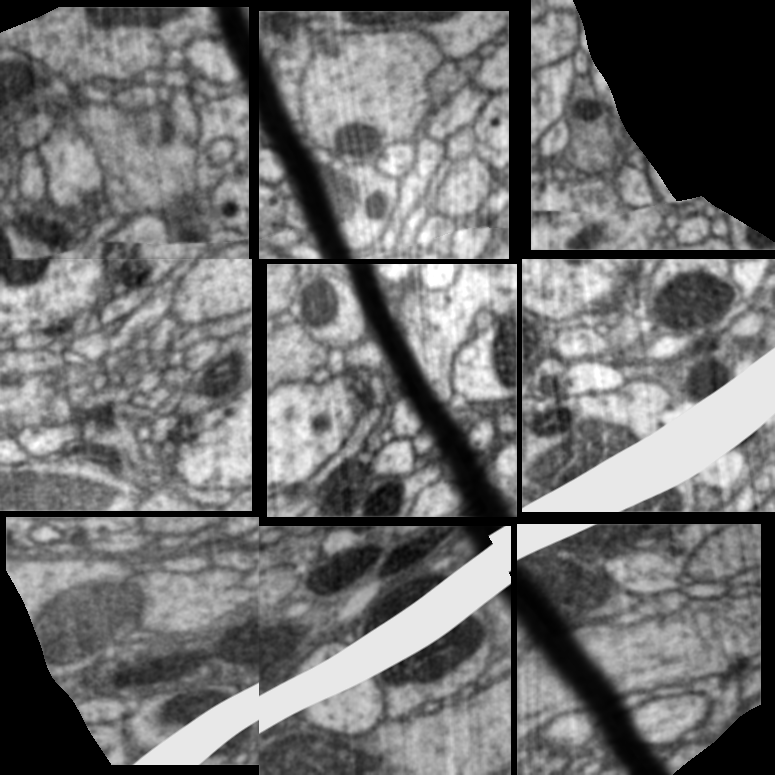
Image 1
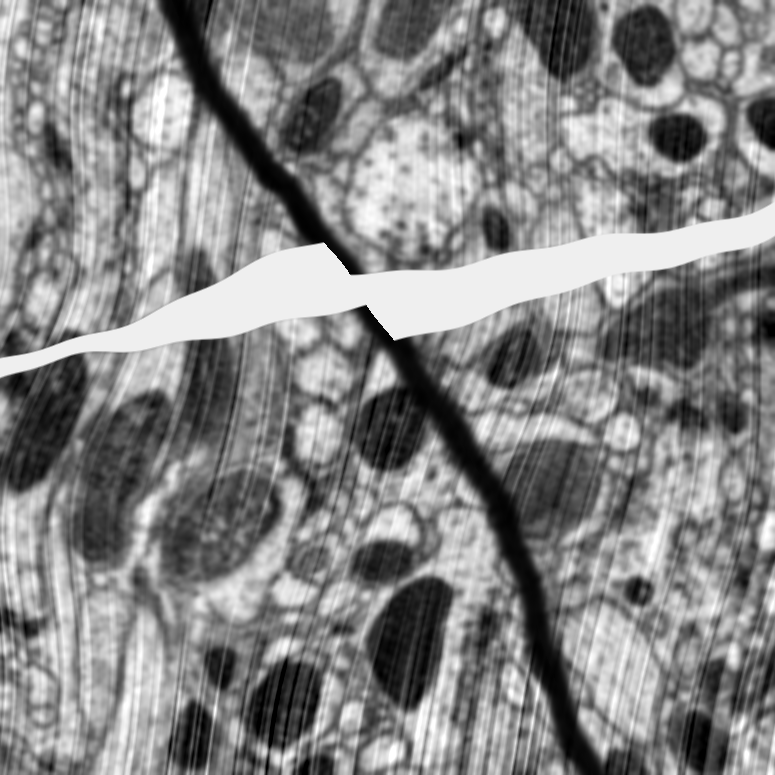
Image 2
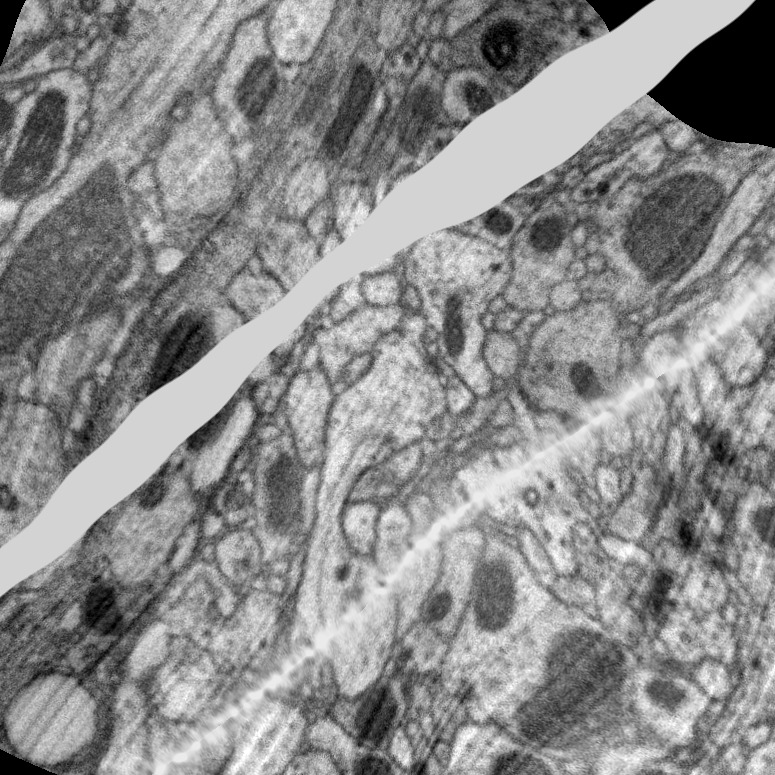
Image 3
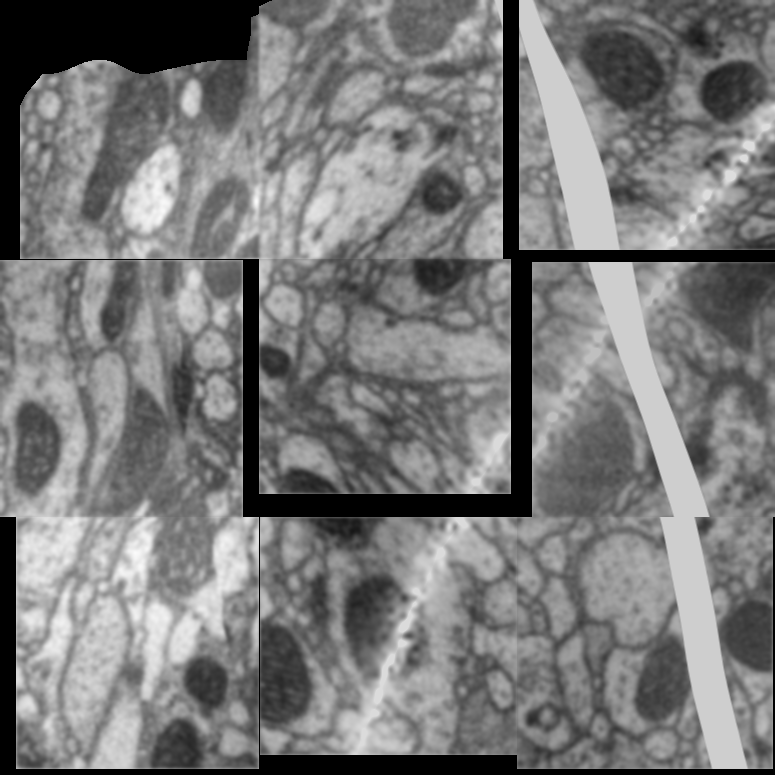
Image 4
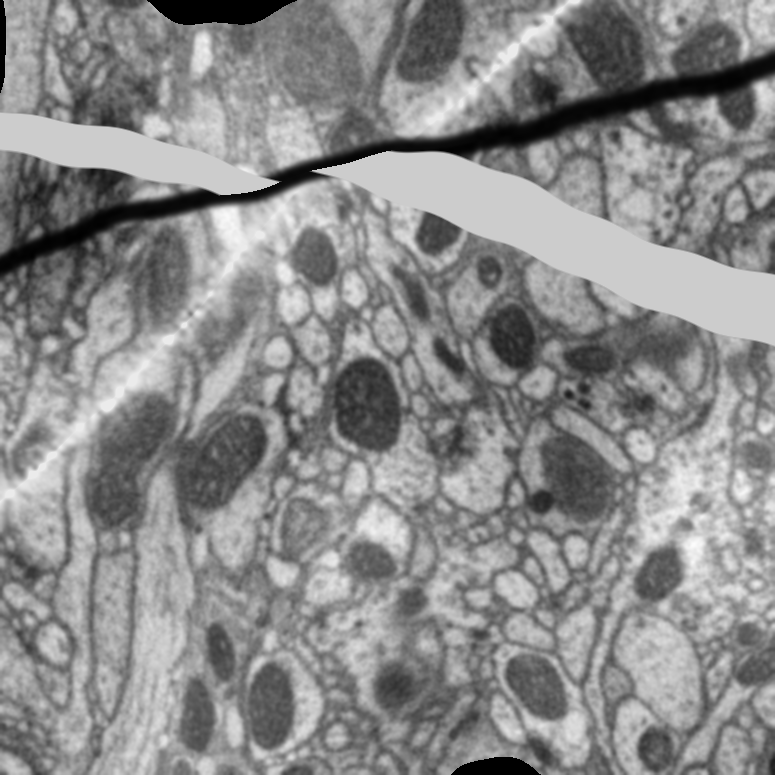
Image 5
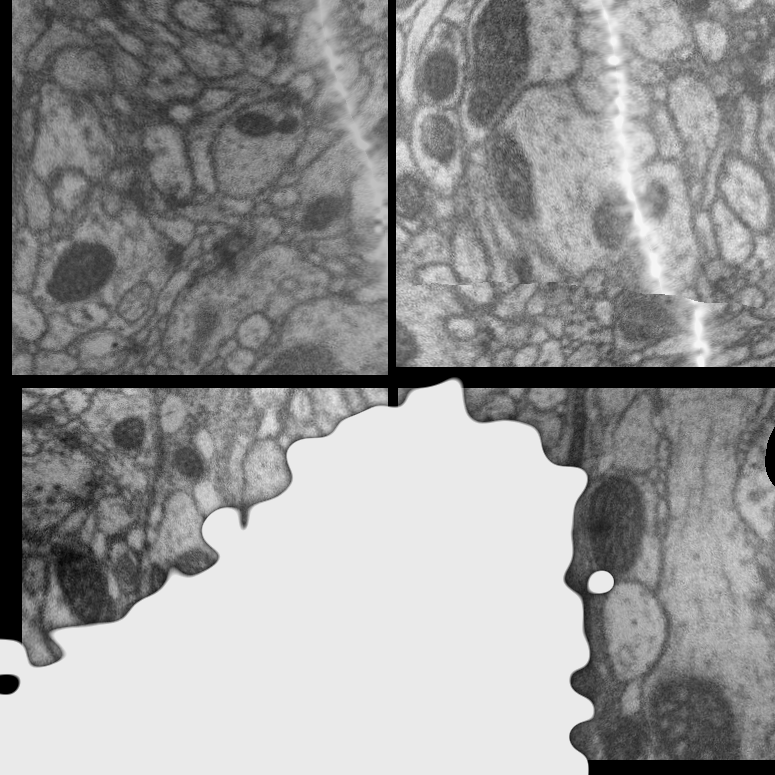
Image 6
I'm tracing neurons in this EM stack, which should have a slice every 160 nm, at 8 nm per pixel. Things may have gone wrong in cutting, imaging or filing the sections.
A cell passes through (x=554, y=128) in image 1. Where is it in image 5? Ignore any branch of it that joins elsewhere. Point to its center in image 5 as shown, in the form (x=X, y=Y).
(x=504, y=715)

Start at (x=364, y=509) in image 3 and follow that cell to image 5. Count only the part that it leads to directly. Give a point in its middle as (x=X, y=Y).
(x=514, y=589)

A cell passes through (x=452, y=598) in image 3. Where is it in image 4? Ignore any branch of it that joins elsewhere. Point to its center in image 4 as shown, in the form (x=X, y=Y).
(x=560, y=469)

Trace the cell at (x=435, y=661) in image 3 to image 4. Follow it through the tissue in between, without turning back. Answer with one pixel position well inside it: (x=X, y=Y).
(x=553, y=558)

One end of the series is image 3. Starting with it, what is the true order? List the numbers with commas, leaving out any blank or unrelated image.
3, 6, 1, 4, 2, 5

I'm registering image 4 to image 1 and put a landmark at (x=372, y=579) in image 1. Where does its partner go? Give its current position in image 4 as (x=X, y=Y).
(x=170, y=265)

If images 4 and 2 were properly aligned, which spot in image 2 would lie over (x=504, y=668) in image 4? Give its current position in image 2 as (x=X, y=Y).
(x=518, y=656)

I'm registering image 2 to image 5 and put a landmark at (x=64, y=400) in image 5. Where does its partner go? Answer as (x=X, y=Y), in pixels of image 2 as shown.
(x=92, y=377)

